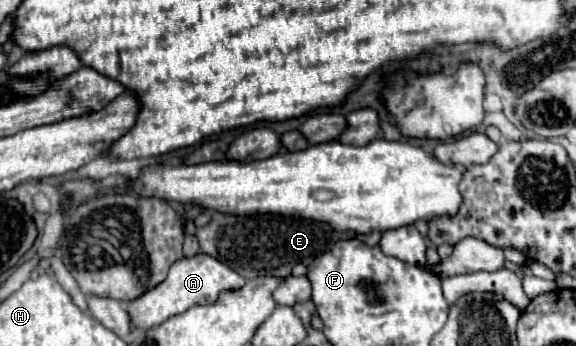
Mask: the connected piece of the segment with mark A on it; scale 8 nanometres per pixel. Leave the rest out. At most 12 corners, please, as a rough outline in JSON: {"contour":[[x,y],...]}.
{"contour":[[207,254],[181,258],[127,302],[137,330],[241,290],[245,278]]}

